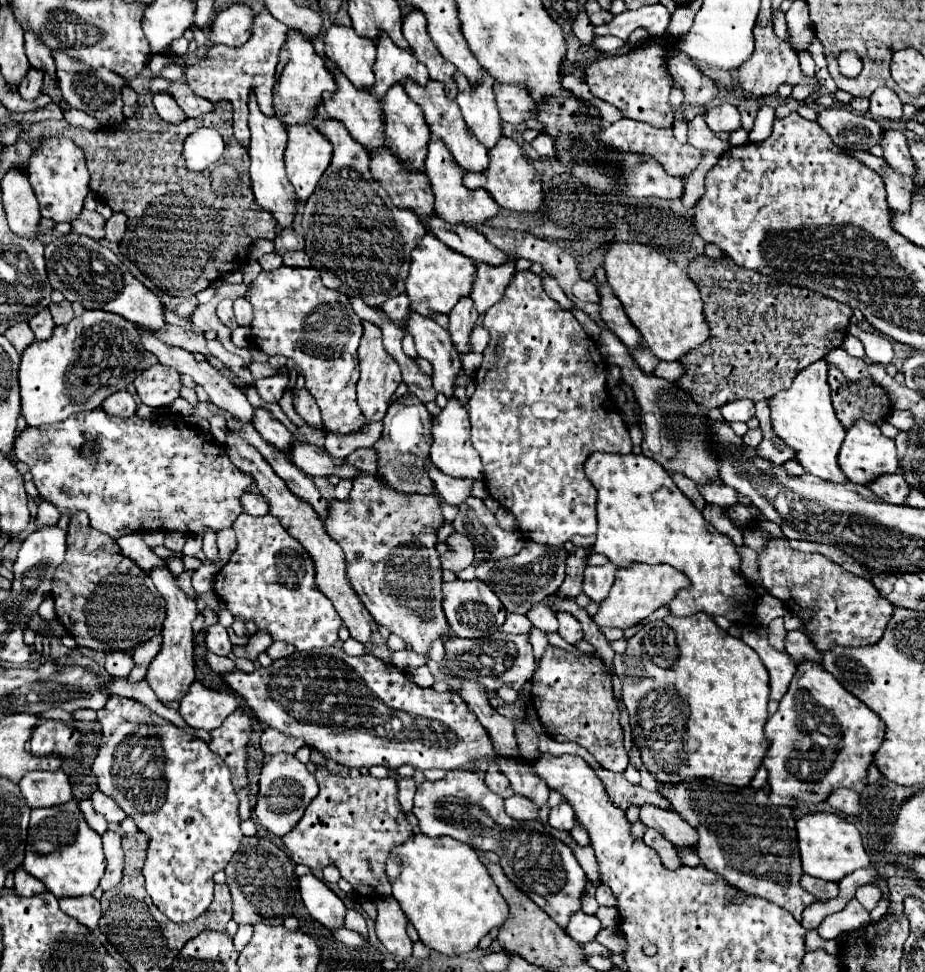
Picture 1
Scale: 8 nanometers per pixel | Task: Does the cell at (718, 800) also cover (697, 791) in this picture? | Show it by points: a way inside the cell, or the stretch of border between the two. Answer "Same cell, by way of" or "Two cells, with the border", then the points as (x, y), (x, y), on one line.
Same cell, by way of (707, 798)

